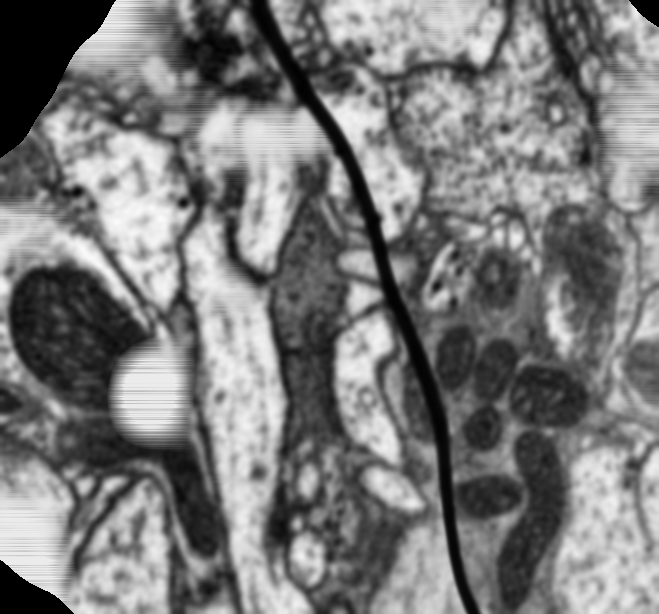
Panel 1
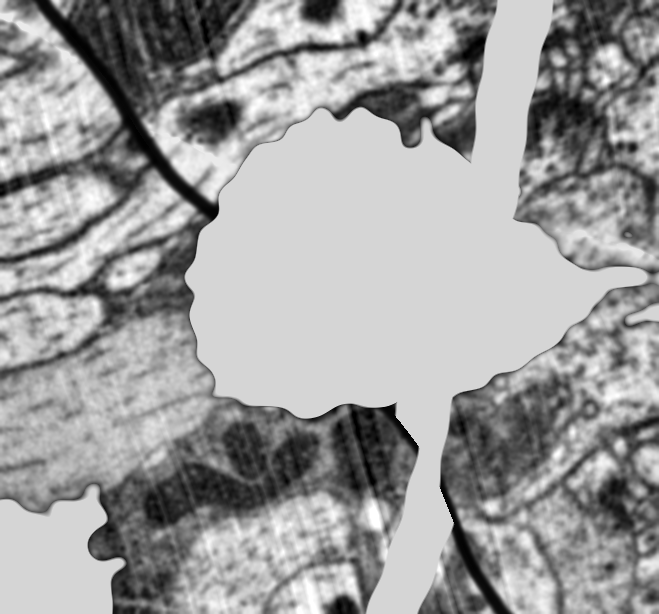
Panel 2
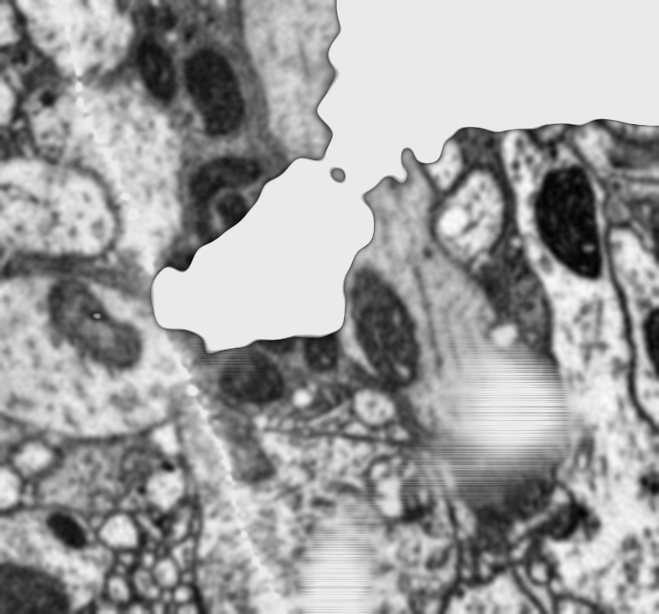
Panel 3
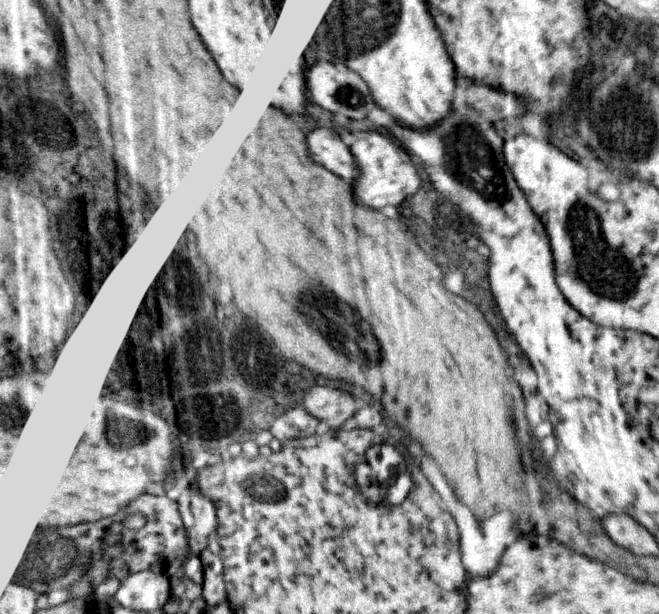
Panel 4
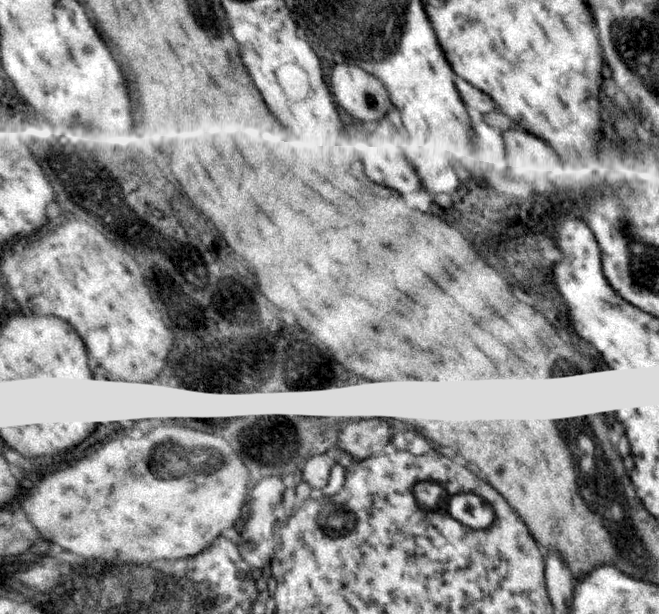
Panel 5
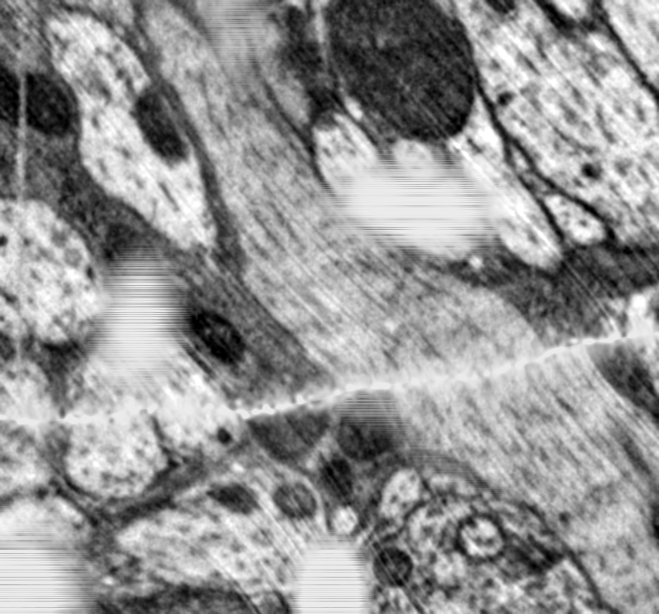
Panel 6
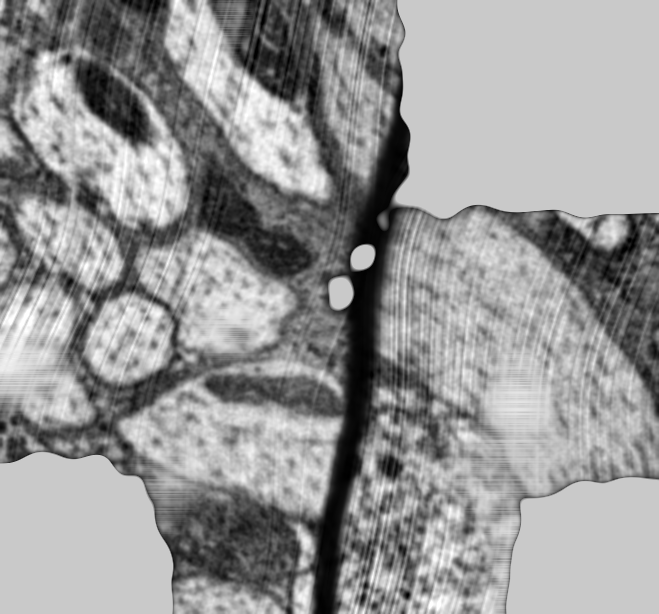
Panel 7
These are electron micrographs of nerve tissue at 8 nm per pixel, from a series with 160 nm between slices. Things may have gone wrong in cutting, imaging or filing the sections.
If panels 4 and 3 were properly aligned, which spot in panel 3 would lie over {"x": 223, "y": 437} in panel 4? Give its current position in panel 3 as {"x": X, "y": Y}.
{"x": 264, "y": 417}

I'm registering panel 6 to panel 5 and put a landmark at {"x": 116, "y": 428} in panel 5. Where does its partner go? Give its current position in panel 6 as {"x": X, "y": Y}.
{"x": 173, "y": 457}

